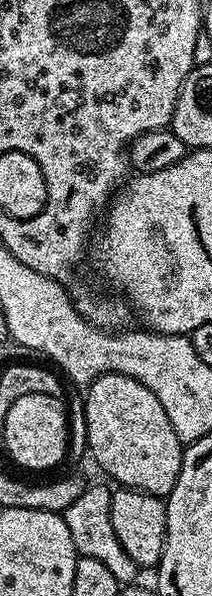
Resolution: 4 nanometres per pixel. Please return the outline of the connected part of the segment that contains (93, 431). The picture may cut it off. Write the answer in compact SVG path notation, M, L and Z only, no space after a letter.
M103 374L95 378L83 395L86 436L88 437L87 453L109 474L121 487L129 490L145 490L148 494L166 496L174 488L178 480L178 472L182 468L184 446L180 437L174 432L174 424L170 424L170 416L166 416L166 408L158 404L158 396L146 388L138 380L121 374Z

